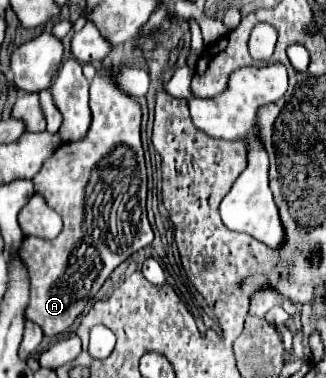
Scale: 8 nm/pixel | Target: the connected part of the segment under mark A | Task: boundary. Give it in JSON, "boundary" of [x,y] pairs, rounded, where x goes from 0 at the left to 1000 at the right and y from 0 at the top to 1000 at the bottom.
{"boundary":[[[298,196],[298,201],[285,206],[285,217],[279,217],[279,238],[273,238],[273,280],[279,280],[279,302],[285,302],[285,317],[279,317],[279,333],[273,333],[273,344],[267,344],[267,360],[261,360],[261,365],[248,365],[248,370],[236,370],[236,376],[212,376],[206,386],[181,386],[181,392],[175,392],[175,397],[169,397],[169,402],[163,402],[163,407],[156,407],[156,413],[150,413],[150,418],[144,418],[138,429],[132,429],[132,439],[126,439],[126,450],[120,450],[120,455],[113,455],[113,466],[101,471],[101,497],[107,497],[107,513],[120,513],[120,519],[132,519],[132,524],[138,524],[138,534],[144,534],[144,545],[150,545],[156,556],[169,556],[175,566],[187,566],[187,577],[193,577],[193,608],[187,608],[187,619],[181,619],[175,630],[163,630],[163,635],[144,635],[144,630],[113,630],[113,624],[83,624],[83,630],[71,635],[71,646],[64,646],[64,656],[58,656],[58,672],[64,672],[64,688],[77,693],[77,704],[83,704],[83,714],[89,714],[89,751],[95,751],[95,757],[89,757],[89,810],[77,815],[77,847],[89,847],[89,852],[101,852],[101,857],[113,857],[113,862],[120,862],[120,868],[132,873],[132,884],[138,884],[138,889],[175,889],[175,884],[187,884],[187,878],[199,878],[199,873],[206,873],[206,868],[212,868],[218,857],[224,857],[224,847],[230,847],[230,841],[236,841],[236,836],[248,831],[248,820],[261,815],[261,804],[267,804],[267,794],[279,788],[273,778],[298,778],[298,772],[304,772],[304,762],[316,757],[316,746],[322,746],[322,741],[334,735],[334,725],[340,725],[340,720],[347,720],[347,714],[353,714],[353,709],[359,709],[359,704],[365,704],[365,698],[371,698],[377,688],[390,688],[390,683],[396,683],[396,677],[402,677],[408,667],[420,667],[420,661],[433,661],[439,651],[451,651],[451,646],[463,646],[472,632],[472,614],[469,614],[469,630],[457,624],[457,635],[445,635],[445,630],[426,630],[420,640],[414,640],[414,635],[402,635],[402,640],[334,640],[334,635],[310,635],[310,630],[285,630],[285,619],[261,619],[261,614],[255,614],[255,529],[261,529],[261,497],[267,497],[267,487],[273,487],[273,460],[279,460],[279,455],[285,455],[285,450],[298,444],[298,434],[310,429],[310,418],[322,418],[322,413],[334,413],[334,407],[340,407],[347,397],[359,397],[359,386],[396,386],[396,392],[402,392],[402,407],[408,407],[408,413],[377,413],[377,434],[402,434],[402,460],[414,460],[414,455],[420,455],[420,460],[426,460],[426,455],[445,455],[445,466],[423,466],[423,471],[429,474],[429,492],[426,492],[426,505],[417,513],[423,524],[423,540],[426,545],[445,545],[445,561],[448,561],[451,505],[454,505],[448,434],[445,434],[445,450],[433,444],[433,439],[439,439],[439,429],[445,429],[445,418],[442,418],[439,386],[433,386],[433,344],[426,344],[426,328],[433,328],[433,291],[426,291],[426,275],[420,275],[420,265],[414,265],[414,259],[396,259],[390,249],[371,249],[371,238],[359,238],[359,233],[347,233],[347,222],[334,217],[334,196]]]}

